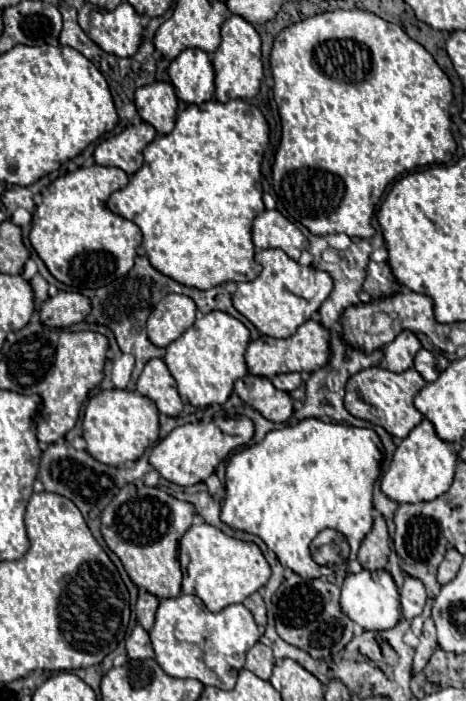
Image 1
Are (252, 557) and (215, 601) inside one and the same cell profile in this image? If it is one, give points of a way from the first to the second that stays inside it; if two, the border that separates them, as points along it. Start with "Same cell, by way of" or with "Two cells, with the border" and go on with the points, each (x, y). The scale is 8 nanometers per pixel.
Same cell, by way of (241, 578), (235, 584), (229, 598)

